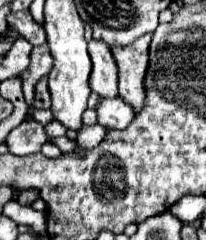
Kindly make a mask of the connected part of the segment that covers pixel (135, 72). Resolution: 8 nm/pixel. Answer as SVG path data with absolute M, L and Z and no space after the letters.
M144 34L130 46L112 46L118 64L120 96L138 112L144 106L144 74L148 68L148 44L152 34Z

